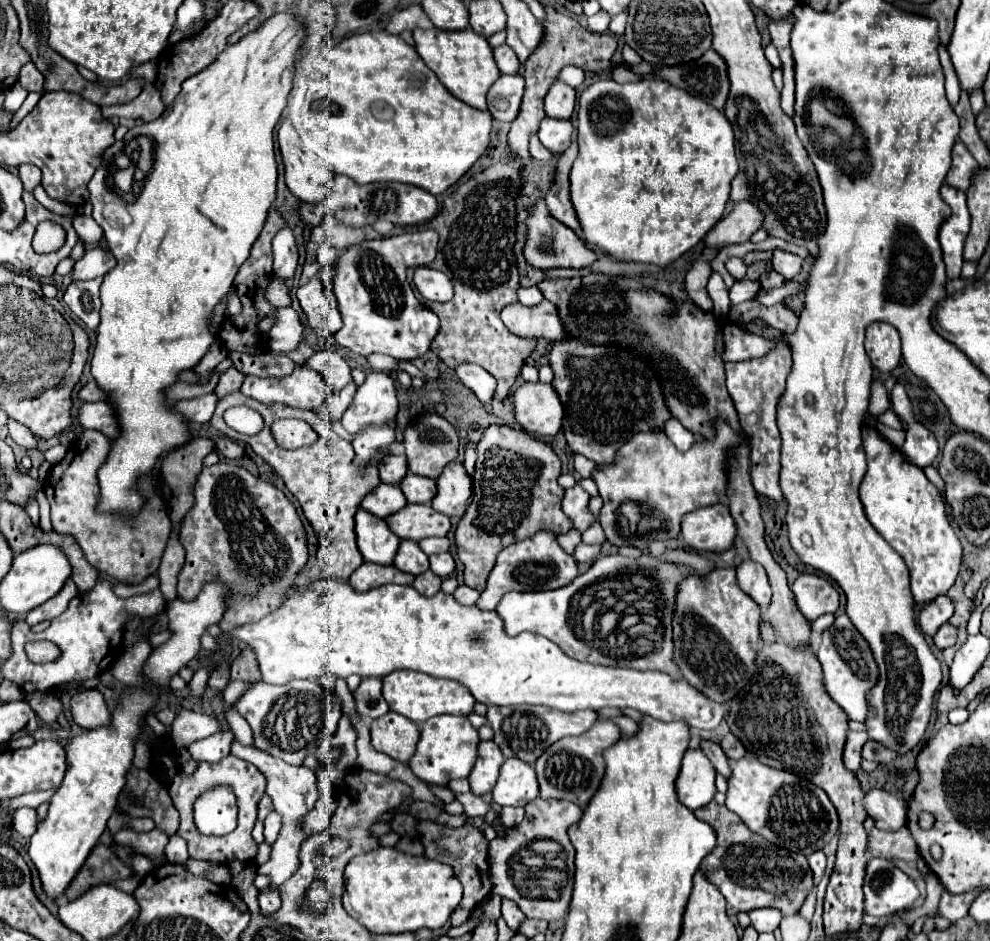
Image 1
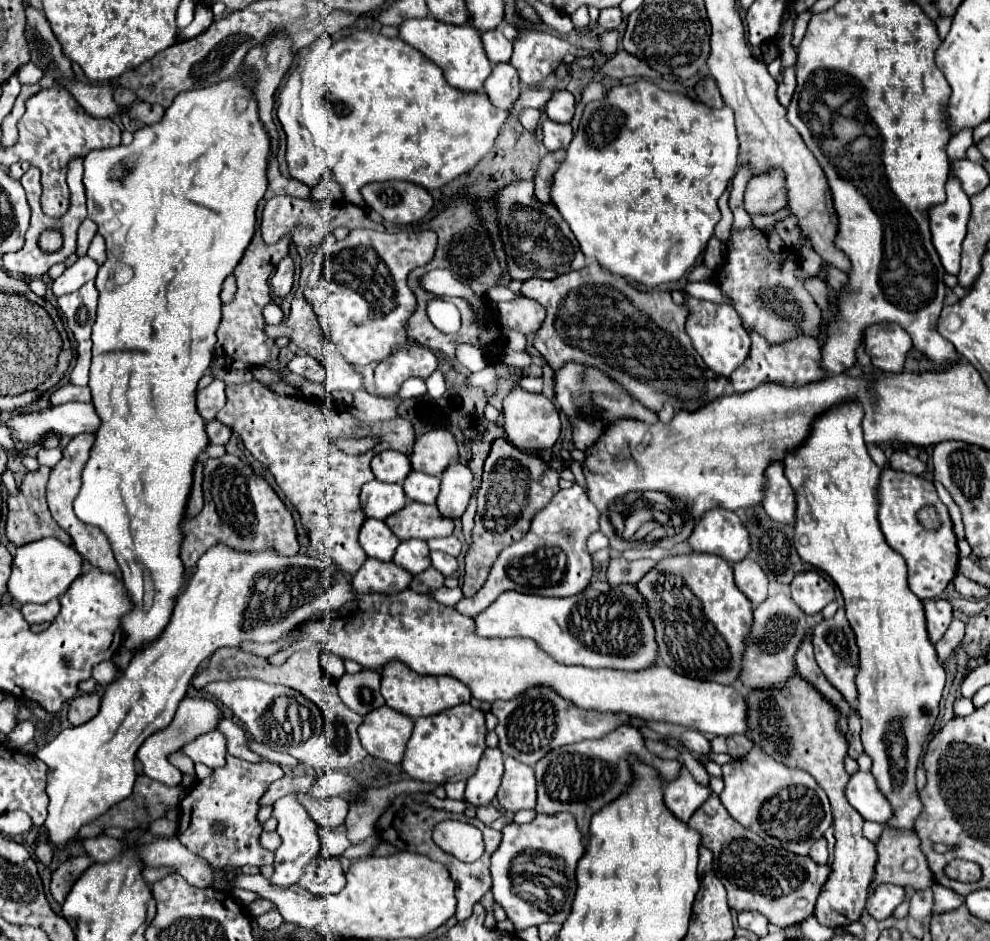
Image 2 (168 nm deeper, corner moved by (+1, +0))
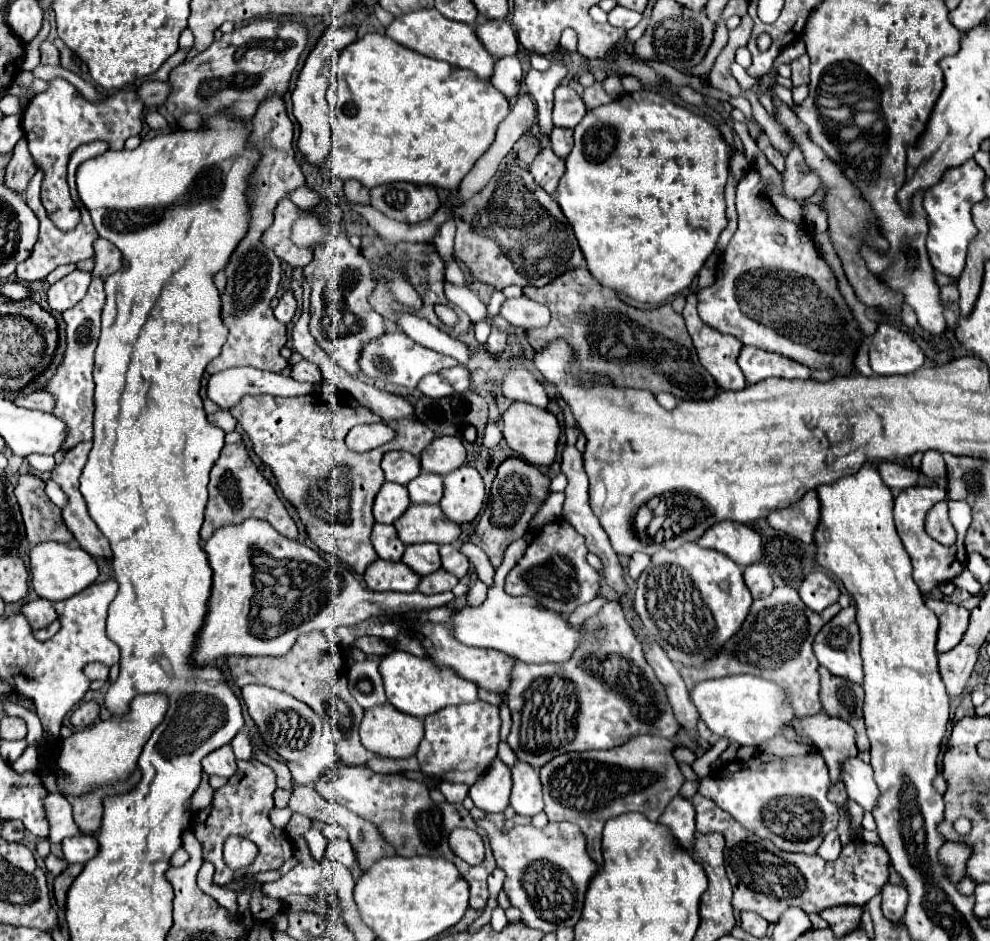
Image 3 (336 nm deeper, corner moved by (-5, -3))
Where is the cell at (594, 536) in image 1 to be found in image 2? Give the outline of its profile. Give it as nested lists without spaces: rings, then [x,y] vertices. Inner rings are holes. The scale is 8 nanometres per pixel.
[[[595,532],[588,538],[586,545],[589,554],[592,555],[594,552],[608,547],[609,540],[603,533]]]

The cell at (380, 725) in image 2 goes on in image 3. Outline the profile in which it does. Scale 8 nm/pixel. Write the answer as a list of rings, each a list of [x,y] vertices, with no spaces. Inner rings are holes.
[[[384,703],[382,707],[376,705],[376,709],[366,709],[364,719],[360,723],[360,741],[366,749],[374,751],[380,757],[390,759],[406,759],[416,755],[416,749],[424,737],[424,723],[418,717],[408,717],[406,713],[400,713],[394,705]]]

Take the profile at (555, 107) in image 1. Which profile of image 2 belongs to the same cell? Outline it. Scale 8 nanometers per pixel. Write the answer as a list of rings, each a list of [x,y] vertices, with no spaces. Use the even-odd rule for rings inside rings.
[[[556,90],[546,104],[546,114],[554,122],[570,122],[574,116],[574,96],[568,90]]]

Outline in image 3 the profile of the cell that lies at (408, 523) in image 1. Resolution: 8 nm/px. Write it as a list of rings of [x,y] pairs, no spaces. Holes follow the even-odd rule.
[[[410,505],[394,527],[404,545],[424,542],[442,545],[456,543],[460,537],[460,525],[448,521],[438,505]],[[448,537],[452,537],[452,541]]]

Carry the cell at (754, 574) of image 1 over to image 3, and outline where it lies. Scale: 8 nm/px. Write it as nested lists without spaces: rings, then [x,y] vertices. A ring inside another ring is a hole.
[[[756,563],[756,565],[748,565],[744,569],[744,581],[746,581],[746,587],[750,589],[752,597],[754,599],[764,599],[772,593],[774,585],[772,585],[772,577],[768,573],[768,569],[762,565],[762,563]]]

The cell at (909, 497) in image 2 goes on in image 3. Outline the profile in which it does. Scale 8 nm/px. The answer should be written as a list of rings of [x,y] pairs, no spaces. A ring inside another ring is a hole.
[[[914,485],[904,489],[896,499],[894,499],[894,523],[896,523],[896,531],[912,559],[912,567],[914,567],[914,581],[920,587],[922,593],[928,593],[932,589],[936,589],[942,583],[948,583],[952,577],[956,577],[962,569],[964,569],[964,561],[966,561],[966,549],[964,549],[964,537],[966,531],[972,523],[972,509],[966,501],[948,501],[950,505],[950,521],[958,533],[958,539],[952,547],[944,547],[938,541],[934,541],[926,529],[924,529],[924,521],[926,521],[926,513],[946,497],[946,491],[936,487],[936,485]]]

